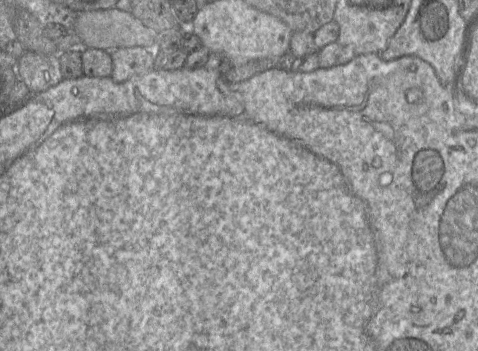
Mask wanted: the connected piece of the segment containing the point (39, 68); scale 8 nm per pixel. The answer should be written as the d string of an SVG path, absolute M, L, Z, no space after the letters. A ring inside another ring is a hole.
M27 51L16 66L18 80L22 80L31 92L43 92L56 86L64 76L59 55L42 55Z

